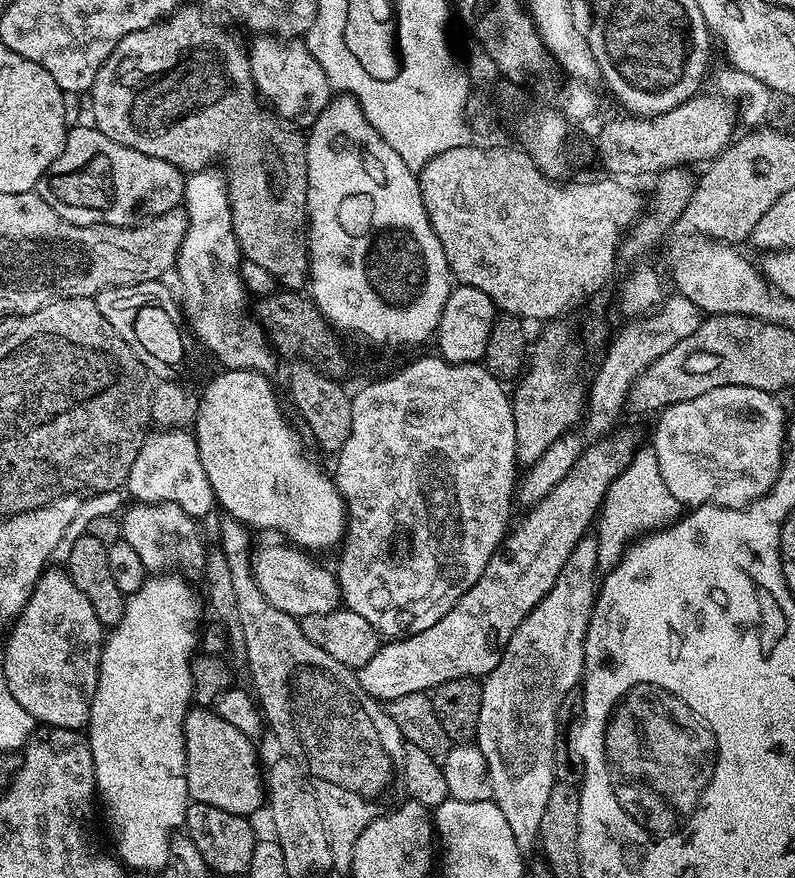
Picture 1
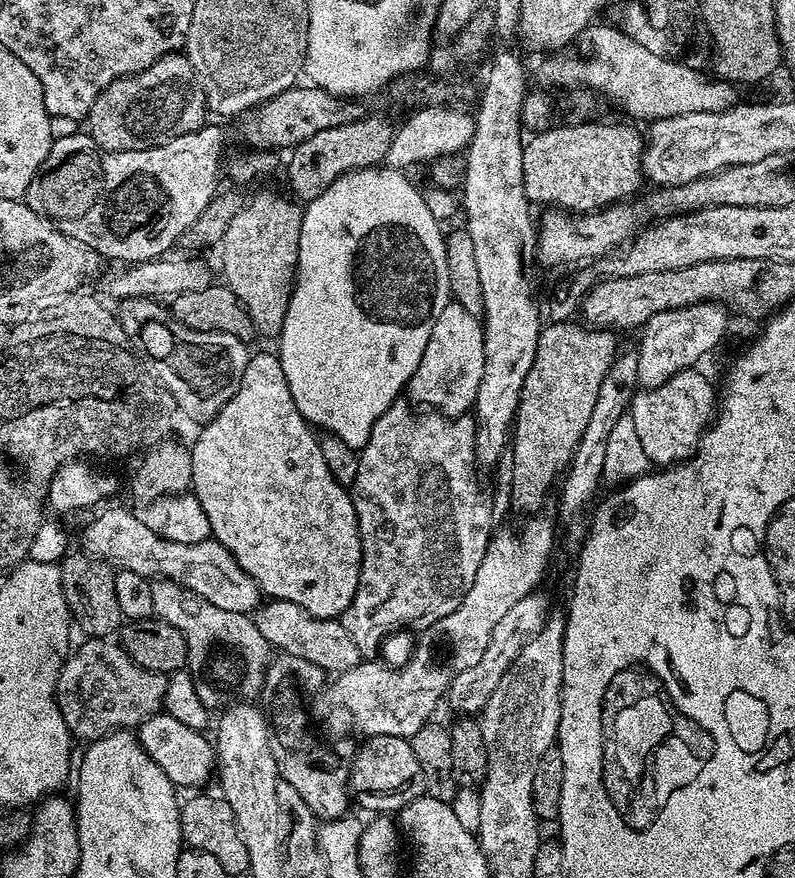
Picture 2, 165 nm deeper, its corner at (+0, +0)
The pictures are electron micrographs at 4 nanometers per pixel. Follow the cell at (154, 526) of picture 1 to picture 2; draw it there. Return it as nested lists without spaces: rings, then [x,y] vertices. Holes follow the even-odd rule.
[[[152,580],[154,590],[154,613],[159,619],[170,622],[186,638],[188,662],[186,668],[199,684],[204,705],[227,705],[229,702],[251,701],[264,690],[264,679],[270,663],[270,645],[259,633],[259,627],[251,615],[231,612],[206,602],[189,588],[173,580]]]

